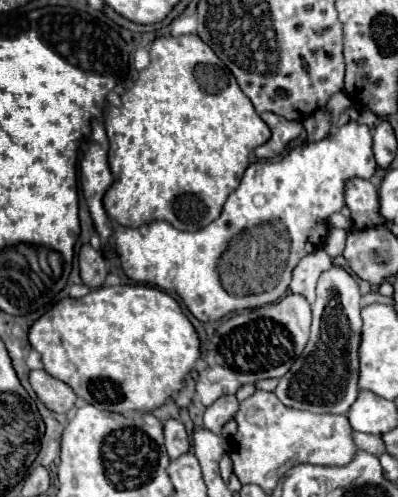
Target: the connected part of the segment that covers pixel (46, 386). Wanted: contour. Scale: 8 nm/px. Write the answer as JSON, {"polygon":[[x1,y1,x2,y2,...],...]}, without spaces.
{"polygon":[[44,369,30,371,30,385,32,385,34,393,38,395,38,399,50,411,68,413,74,407,74,401,76,401,74,391,66,383,50,377]]}

